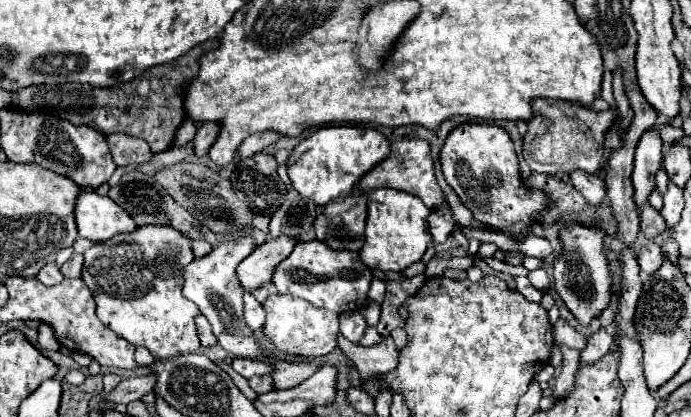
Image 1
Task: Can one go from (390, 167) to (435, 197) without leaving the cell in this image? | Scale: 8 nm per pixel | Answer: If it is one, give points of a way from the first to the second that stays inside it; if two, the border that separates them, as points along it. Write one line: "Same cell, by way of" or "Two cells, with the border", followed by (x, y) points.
Same cell, by way of (412, 188)

